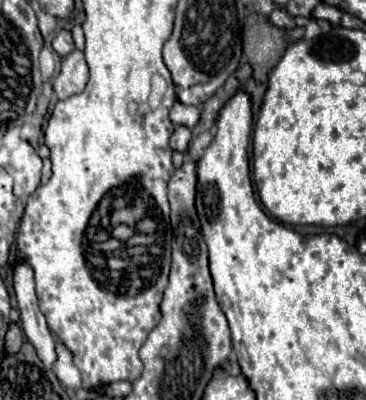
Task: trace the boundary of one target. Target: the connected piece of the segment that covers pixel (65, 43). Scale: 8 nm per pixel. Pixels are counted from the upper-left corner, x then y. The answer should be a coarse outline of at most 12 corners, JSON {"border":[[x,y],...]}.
{"border":[[62,29],[52,45],[64,57],[74,49],[72,33]]}

